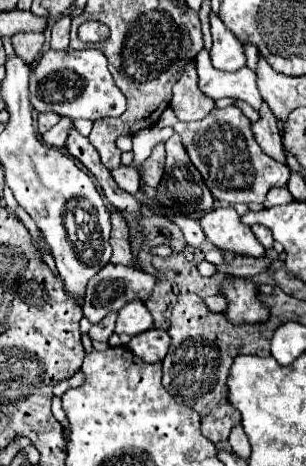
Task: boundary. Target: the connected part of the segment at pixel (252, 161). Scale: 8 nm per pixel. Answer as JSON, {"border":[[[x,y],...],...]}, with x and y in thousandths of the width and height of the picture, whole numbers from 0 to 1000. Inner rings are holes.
{"border":[[[742,227],[735,236],[703,232],[676,253],[650,262],[592,262],[556,230],[526,245],[513,266],[520,275],[565,270],[572,283],[598,296],[598,313],[618,326],[624,348],[657,369],[670,395],[696,412],[703,429],[735,438],[853,438],[873,421],[873,408],[905,399],[938,399],[944,361],[899,348],[833,305],[820,288],[820,262],[794,249],[794,240],[768,227]]]}

